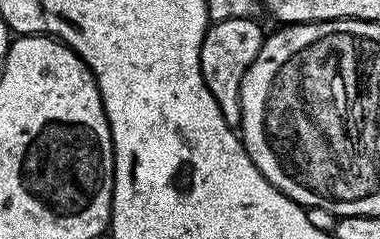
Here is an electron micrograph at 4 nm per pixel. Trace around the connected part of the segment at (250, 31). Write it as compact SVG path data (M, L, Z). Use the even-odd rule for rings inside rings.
M240 17L213 21L208 26L200 48L200 66L202 79L206 87L210 87L210 95L214 95L214 103L218 103L218 111L222 111L222 119L233 127L240 123L240 88L242 79L254 63L258 51L266 36L266 29L252 17Z

